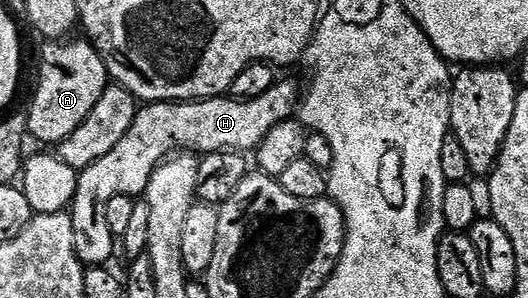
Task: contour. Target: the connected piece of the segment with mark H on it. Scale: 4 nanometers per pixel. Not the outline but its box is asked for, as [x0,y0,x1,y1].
[71,79,302,267]

